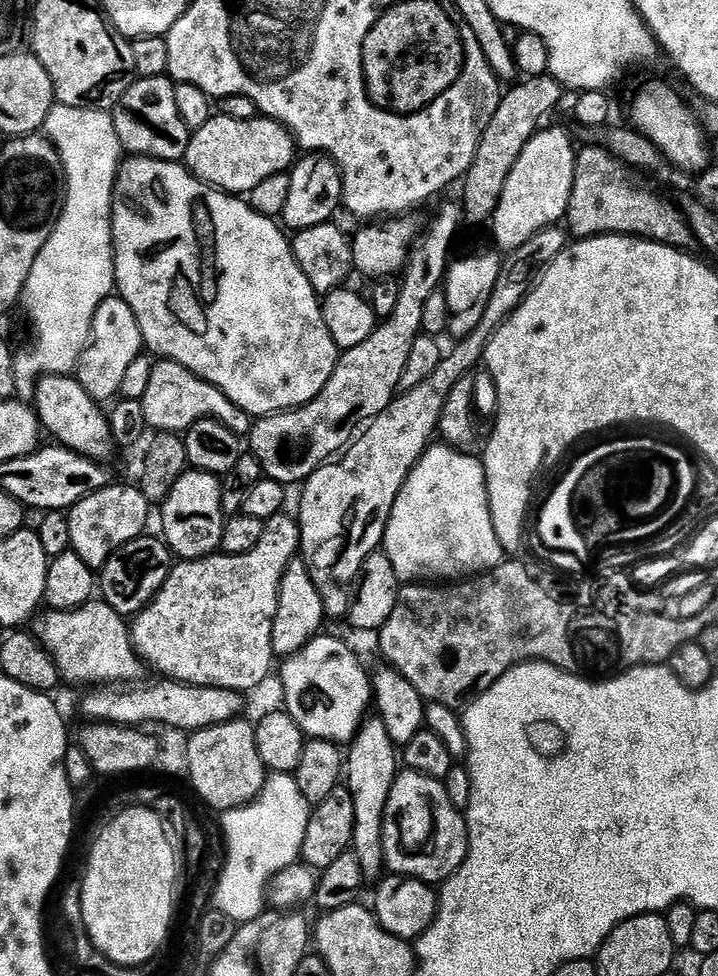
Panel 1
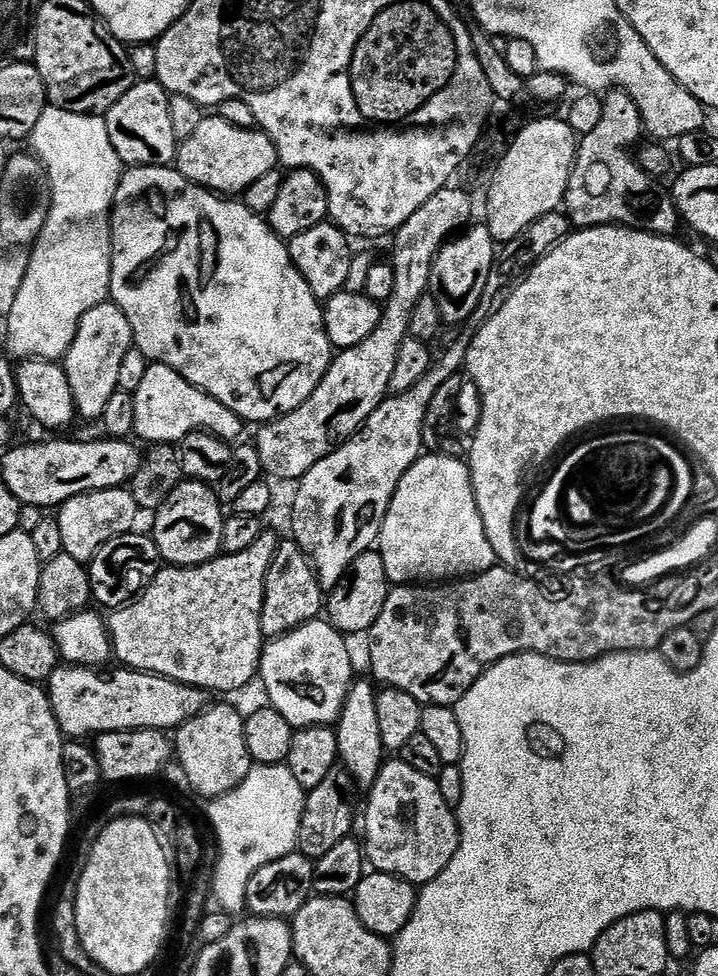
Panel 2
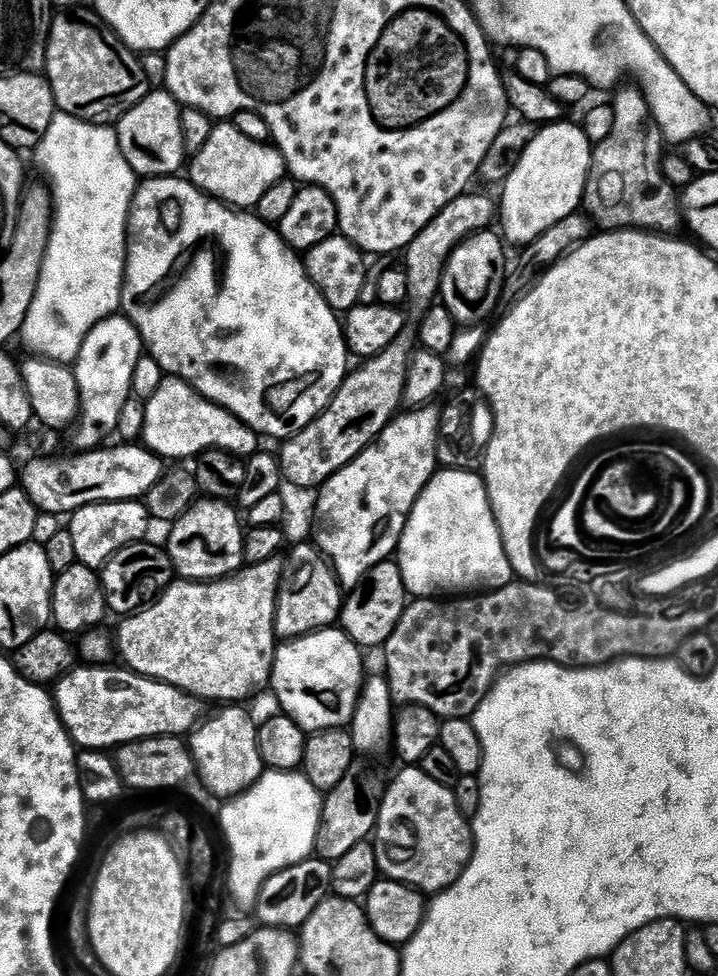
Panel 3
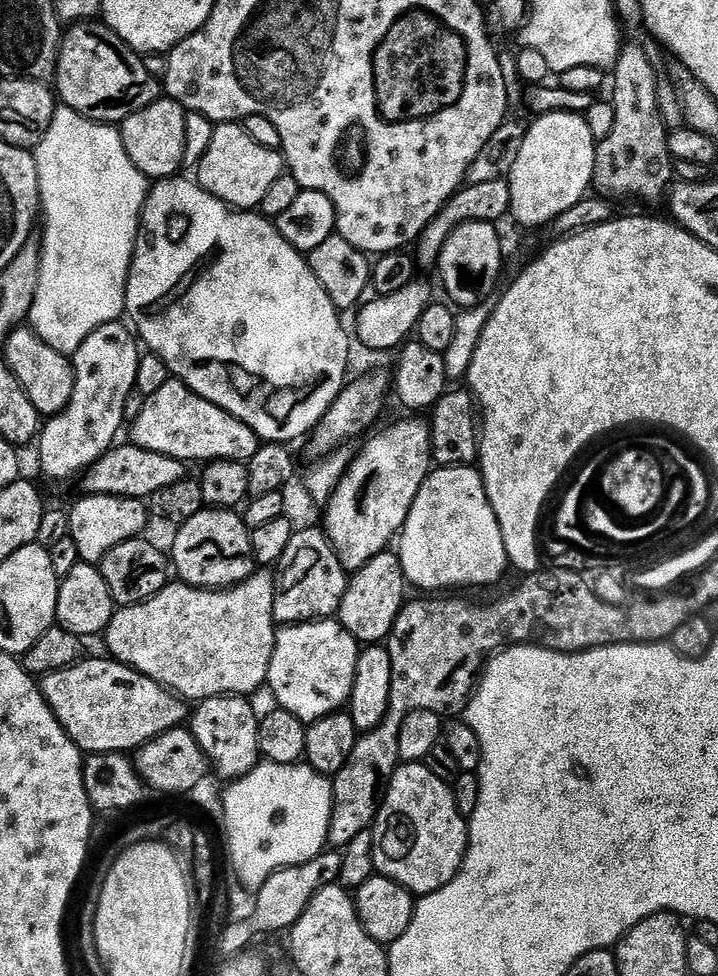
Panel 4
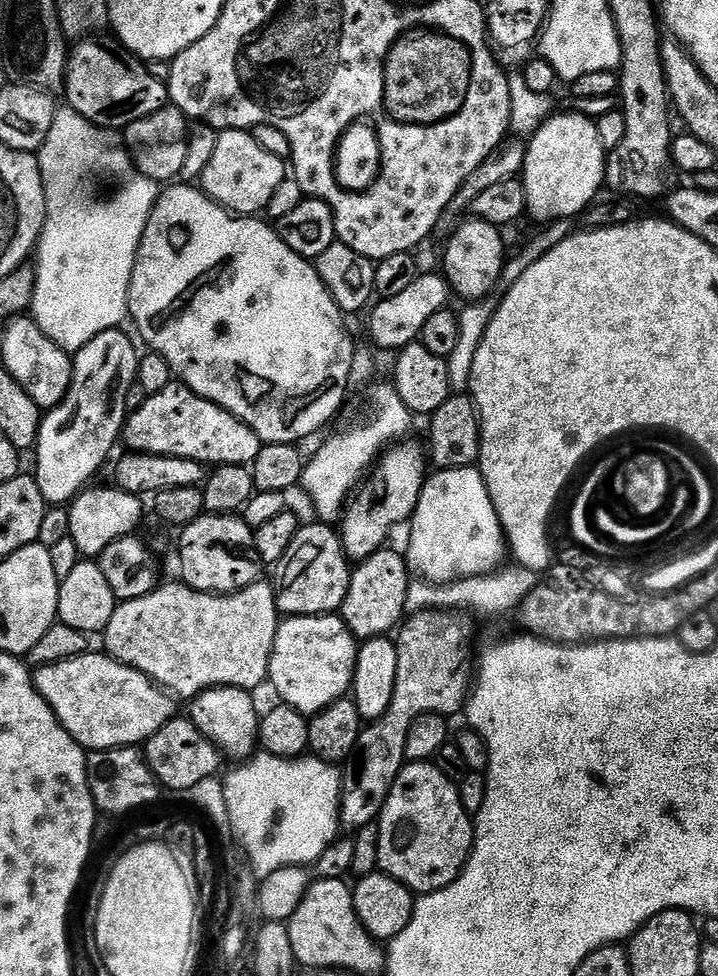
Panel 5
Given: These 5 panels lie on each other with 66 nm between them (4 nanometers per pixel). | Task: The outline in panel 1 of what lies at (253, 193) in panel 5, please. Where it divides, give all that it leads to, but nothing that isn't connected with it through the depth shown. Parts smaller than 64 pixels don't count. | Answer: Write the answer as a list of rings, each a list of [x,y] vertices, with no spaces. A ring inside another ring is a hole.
[[[213,115],[201,128],[191,133],[182,159],[189,172],[203,184],[229,194],[249,194],[272,175],[287,173],[298,156],[292,133],[277,120],[239,120],[236,116]]]

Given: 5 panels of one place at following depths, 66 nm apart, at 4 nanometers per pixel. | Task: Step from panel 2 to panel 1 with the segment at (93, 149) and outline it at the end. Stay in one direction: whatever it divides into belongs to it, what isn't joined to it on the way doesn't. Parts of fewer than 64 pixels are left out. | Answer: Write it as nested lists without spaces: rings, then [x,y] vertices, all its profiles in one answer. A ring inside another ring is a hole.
[[[57,103],[44,123],[43,131],[60,155],[64,168],[62,180],[62,207],[52,227],[46,246],[34,258],[30,278],[22,297],[22,308],[28,311],[32,323],[32,341],[14,352],[16,375],[15,399],[31,405],[36,399],[36,382],[41,376],[67,376],[75,373],[80,356],[92,339],[92,323],[98,306],[116,288],[116,257],[112,250],[112,191],[116,188],[116,174],[122,163],[122,149],[116,136],[113,117],[99,108],[75,108]]]

